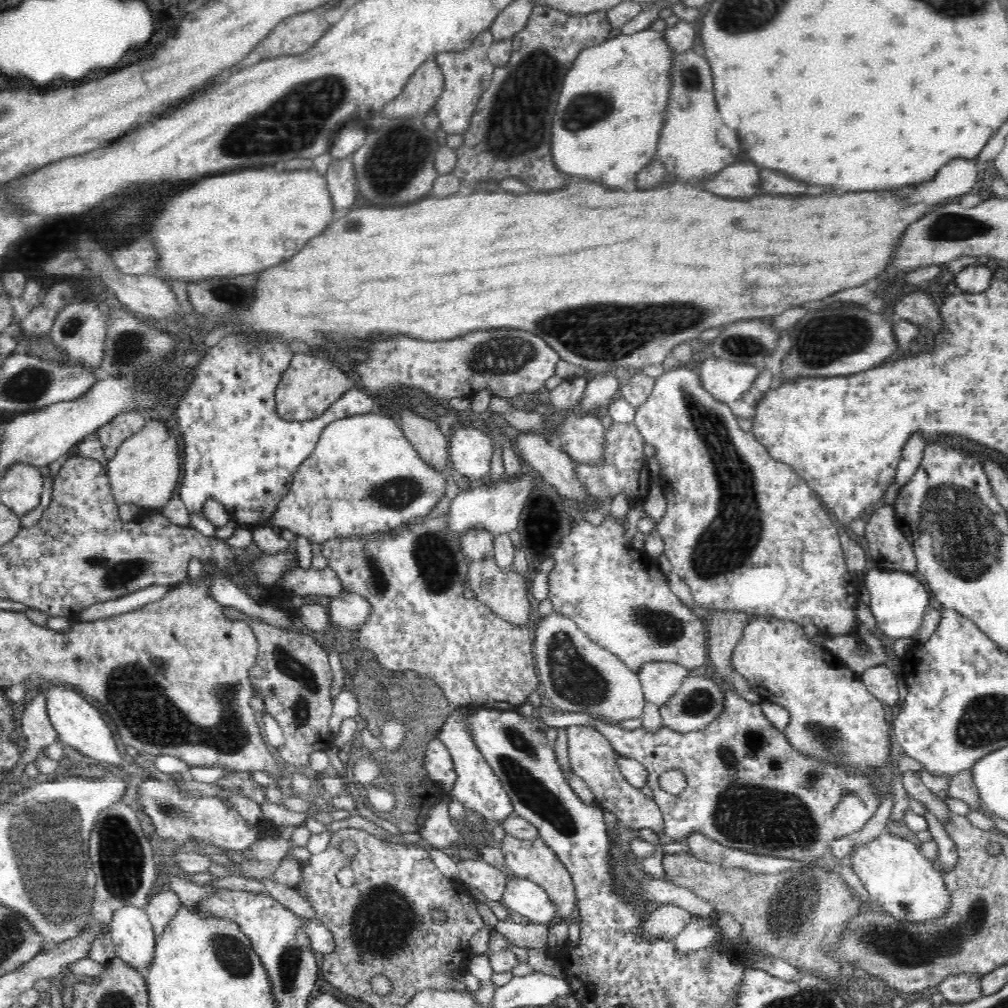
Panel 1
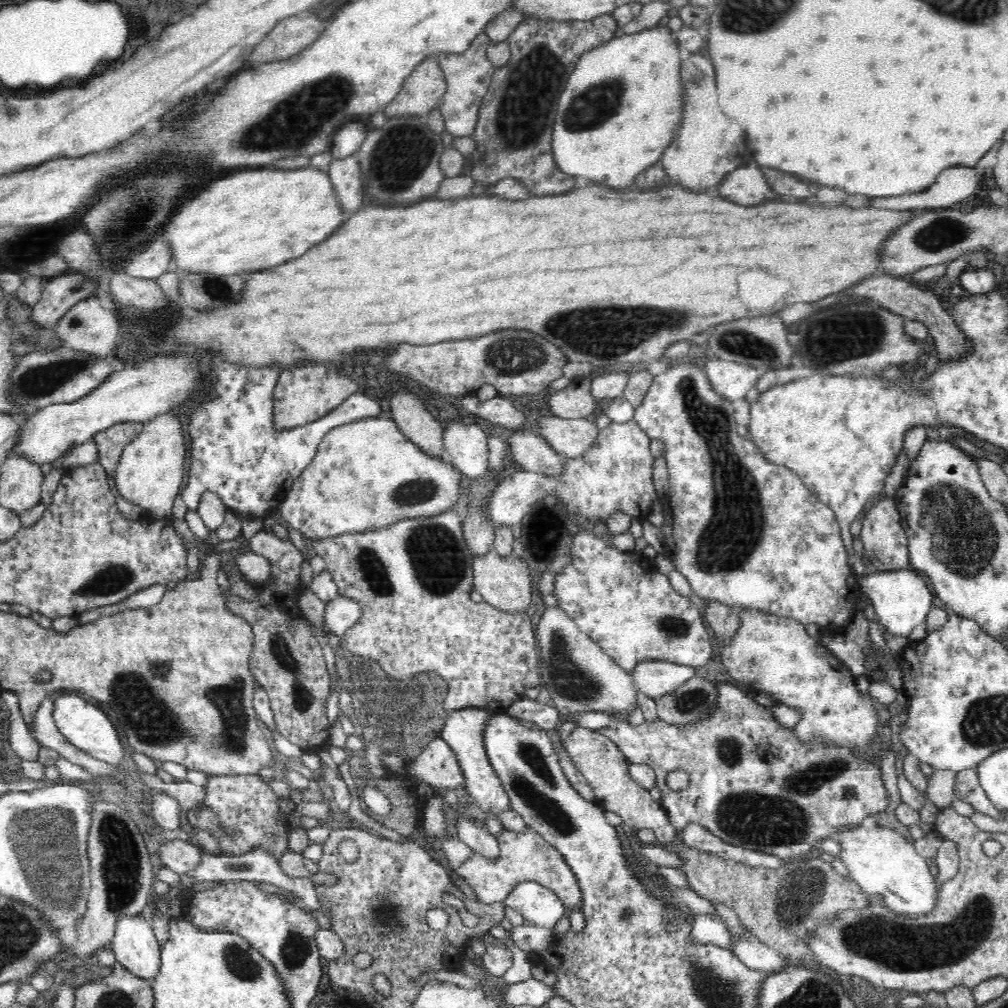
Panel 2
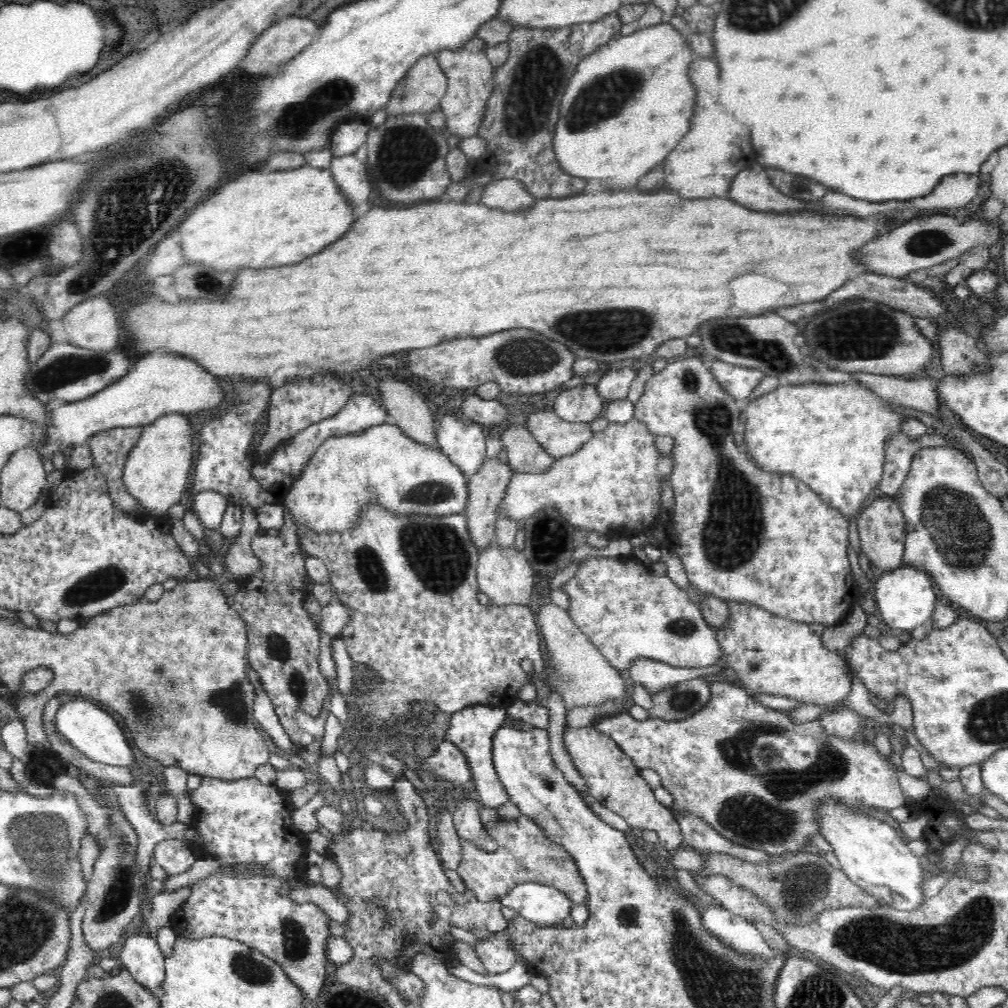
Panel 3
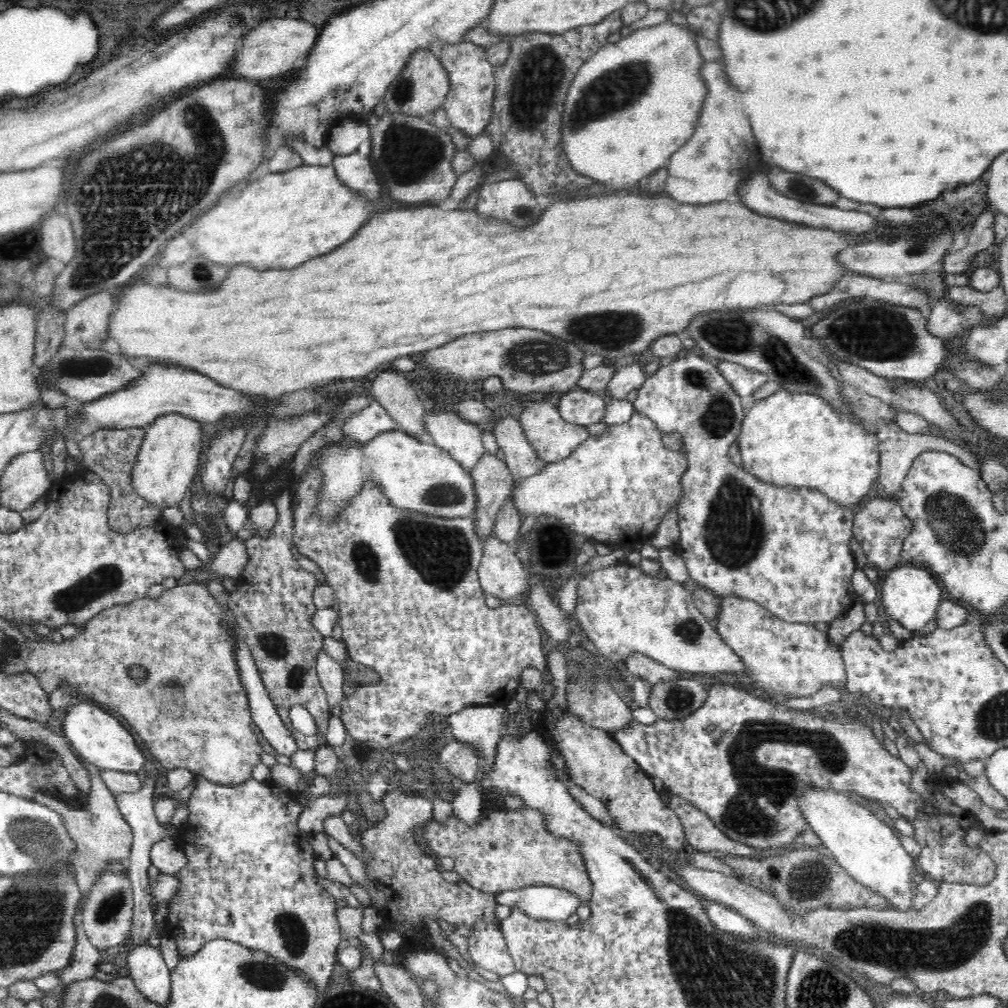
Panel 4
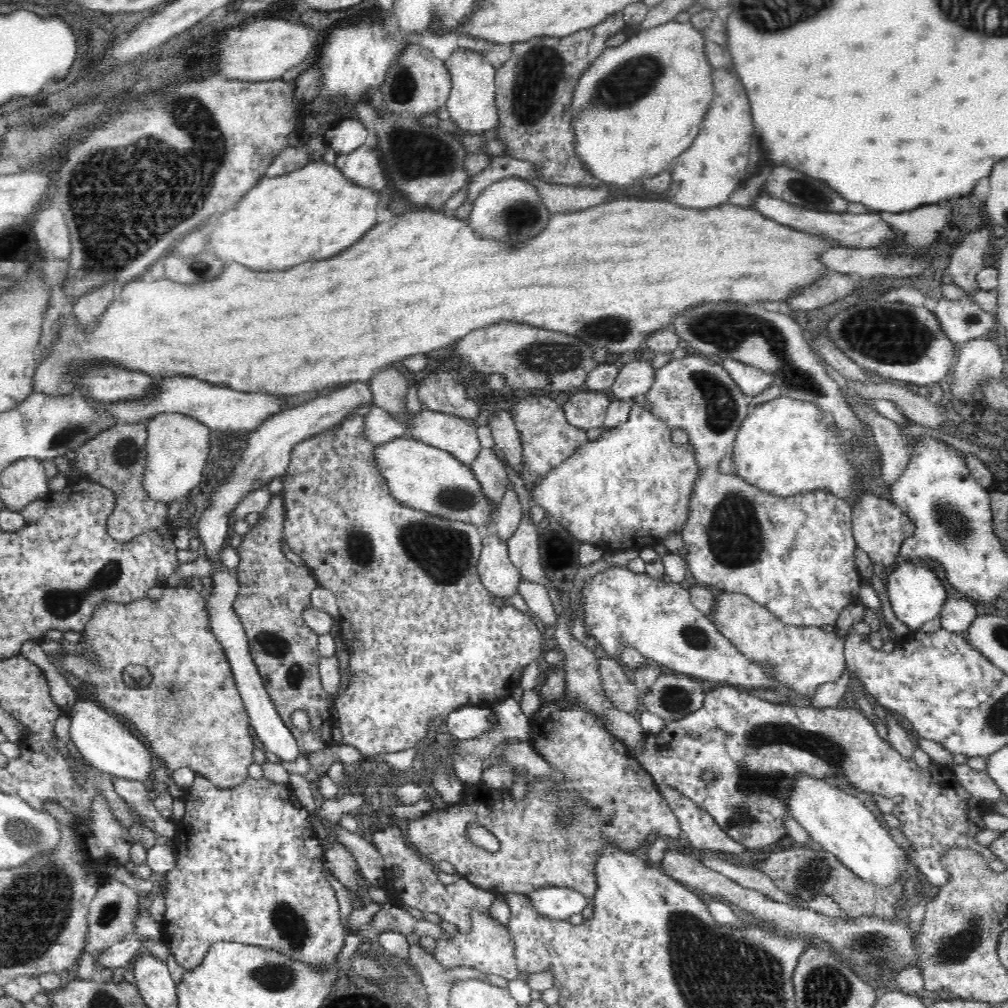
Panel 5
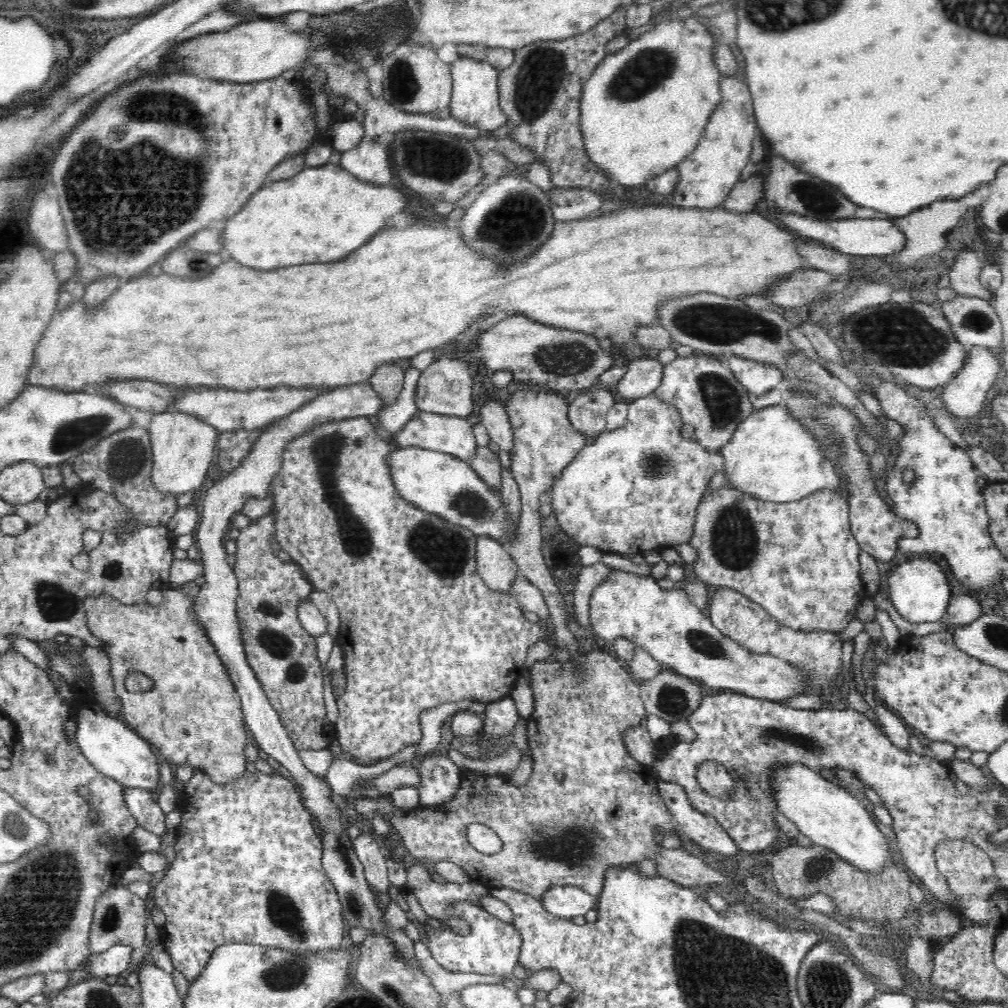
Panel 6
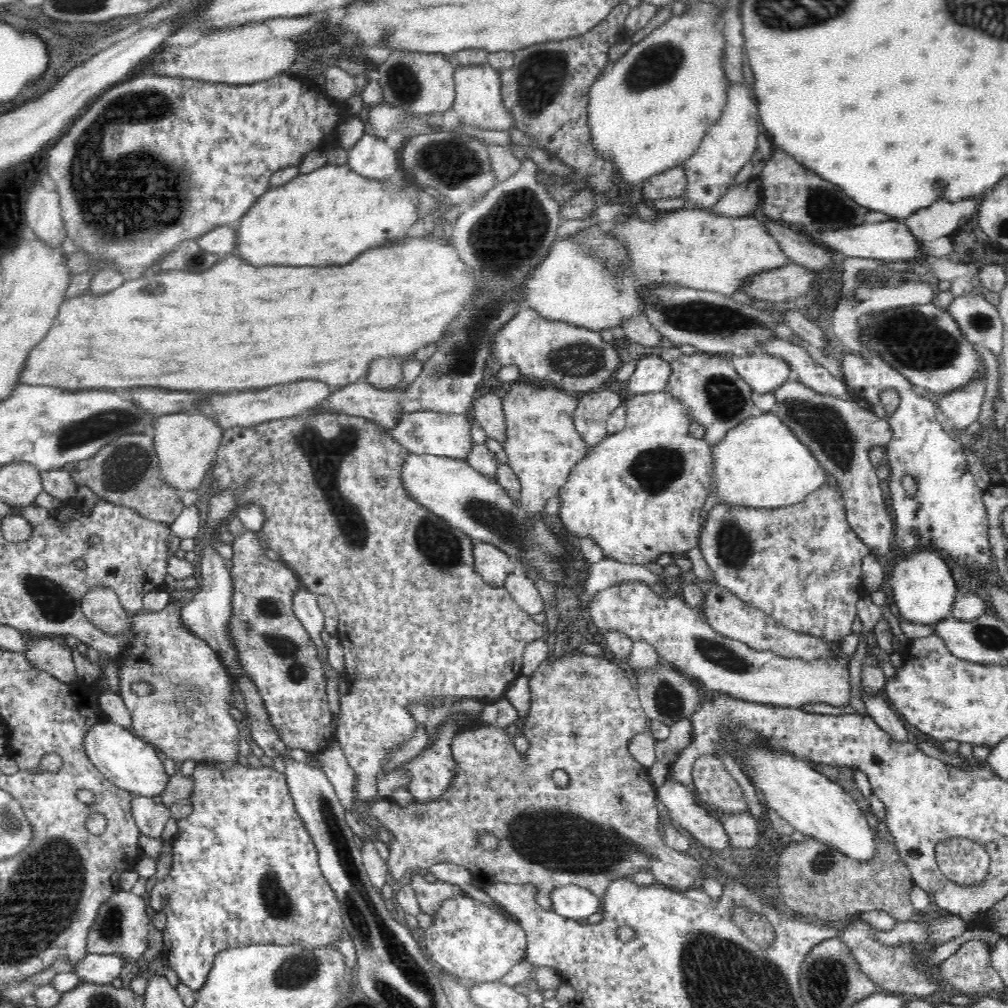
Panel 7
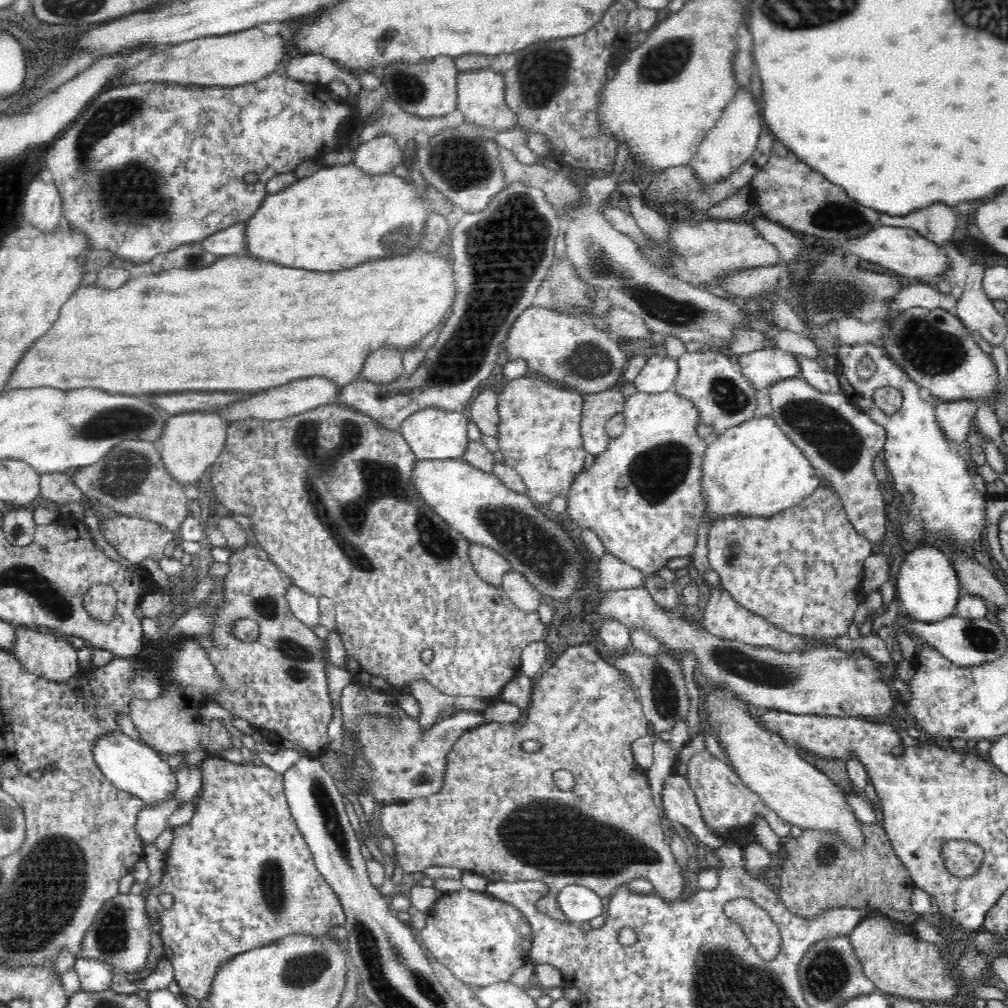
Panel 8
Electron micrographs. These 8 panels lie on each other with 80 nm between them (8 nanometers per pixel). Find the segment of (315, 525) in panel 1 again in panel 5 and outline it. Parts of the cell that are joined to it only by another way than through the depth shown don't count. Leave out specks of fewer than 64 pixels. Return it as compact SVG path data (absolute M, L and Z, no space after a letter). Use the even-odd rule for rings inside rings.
M406 435L377 446L374 461L387 479L388 490L398 502L451 521L476 525L476 528L487 526L492 530L496 522L496 507L483 493L482 485L469 465L445 450Z

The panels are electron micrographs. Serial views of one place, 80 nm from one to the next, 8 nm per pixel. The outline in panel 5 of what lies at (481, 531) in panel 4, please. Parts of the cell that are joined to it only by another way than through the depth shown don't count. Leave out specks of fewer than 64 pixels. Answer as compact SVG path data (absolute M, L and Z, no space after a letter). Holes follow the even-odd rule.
M481 448L470 467L481 483L483 493L498 510L501 498L510 482L503 461L492 449Z

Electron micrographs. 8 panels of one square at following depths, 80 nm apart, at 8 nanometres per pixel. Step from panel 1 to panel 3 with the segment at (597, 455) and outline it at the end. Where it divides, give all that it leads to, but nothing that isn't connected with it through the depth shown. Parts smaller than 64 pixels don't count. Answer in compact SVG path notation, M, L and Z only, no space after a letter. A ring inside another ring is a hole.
M554 410L530 414L527 428L540 448L557 459L574 454L593 436L590 423L564 420Z

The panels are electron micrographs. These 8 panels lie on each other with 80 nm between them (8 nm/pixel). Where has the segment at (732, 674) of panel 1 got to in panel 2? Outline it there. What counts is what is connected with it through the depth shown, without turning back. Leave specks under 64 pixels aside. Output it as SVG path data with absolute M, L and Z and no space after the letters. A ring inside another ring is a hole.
M710 601L707 604L704 618L713 630L718 653L722 650L722 646L736 634L737 627L740 626L740 618L738 618L740 611L740 608L730 607L716 601Z

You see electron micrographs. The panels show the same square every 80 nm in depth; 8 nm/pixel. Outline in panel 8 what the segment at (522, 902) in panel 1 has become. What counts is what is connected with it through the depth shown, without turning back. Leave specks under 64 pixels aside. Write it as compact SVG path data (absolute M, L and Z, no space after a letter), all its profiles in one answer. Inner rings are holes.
M572 883L560 890L557 898L560 910L567 920L580 924L585 920L592 920L604 912L602 897L588 887Z

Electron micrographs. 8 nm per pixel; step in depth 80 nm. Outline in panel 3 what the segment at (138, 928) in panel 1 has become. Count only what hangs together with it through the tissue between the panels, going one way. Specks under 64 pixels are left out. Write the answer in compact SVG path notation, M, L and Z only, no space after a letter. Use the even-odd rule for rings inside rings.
M143 927L132 930L132 934L127 932L125 937L126 941L122 942L118 954L122 966L141 988L148 989L152 994L160 994L166 980L166 962L158 941Z

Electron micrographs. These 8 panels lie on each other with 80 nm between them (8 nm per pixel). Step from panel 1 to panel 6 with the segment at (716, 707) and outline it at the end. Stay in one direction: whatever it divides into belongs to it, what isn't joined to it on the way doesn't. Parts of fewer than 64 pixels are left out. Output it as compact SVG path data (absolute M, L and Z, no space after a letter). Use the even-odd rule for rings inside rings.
M664 668L654 678L639 684L640 698L644 703L647 715L656 716L670 725L678 720L687 720L702 702L702 688L694 684L691 678Z

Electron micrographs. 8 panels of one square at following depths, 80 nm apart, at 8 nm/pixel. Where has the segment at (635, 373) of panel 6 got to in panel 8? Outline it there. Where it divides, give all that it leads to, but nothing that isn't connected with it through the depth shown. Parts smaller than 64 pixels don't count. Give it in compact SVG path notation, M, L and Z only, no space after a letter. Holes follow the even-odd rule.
M662 351L650 352L647 363L634 380L636 390L648 394L658 394L672 386L678 378L679 365L675 358L665 355Z

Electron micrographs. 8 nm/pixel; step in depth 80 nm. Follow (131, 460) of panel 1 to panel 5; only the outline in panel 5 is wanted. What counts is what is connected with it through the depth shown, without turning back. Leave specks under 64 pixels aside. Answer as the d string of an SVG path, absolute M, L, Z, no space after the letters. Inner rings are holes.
M156 414L147 422L147 468L144 487L152 499L174 502L198 486L210 450L210 427L185 414Z

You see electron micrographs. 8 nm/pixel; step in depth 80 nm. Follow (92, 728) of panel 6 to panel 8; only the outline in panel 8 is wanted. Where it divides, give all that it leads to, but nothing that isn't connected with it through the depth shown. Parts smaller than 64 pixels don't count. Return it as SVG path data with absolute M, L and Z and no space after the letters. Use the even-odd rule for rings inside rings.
M108 733L95 742L94 759L105 777L122 791L141 798L146 804L158 804L170 800L178 789L174 772L158 751L145 743L129 738L124 733Z

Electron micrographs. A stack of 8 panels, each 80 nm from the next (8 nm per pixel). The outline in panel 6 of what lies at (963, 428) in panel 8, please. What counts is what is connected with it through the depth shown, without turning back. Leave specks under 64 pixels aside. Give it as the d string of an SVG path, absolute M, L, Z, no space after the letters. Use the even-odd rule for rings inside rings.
M971 346L967 358L967 364L959 370L960 374L956 374L956 378L952 378L952 382L948 382L948 386L944 387L940 401L943 412L953 417L970 418L976 416L982 410L982 405L986 400L986 393L992 385L1000 380L1000 359L992 353L988 347Z

